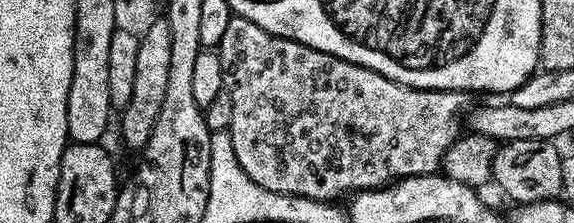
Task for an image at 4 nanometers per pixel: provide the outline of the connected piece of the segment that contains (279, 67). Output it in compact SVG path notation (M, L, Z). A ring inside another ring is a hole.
M231 17L229 28L219 41L217 53L221 60L223 88L229 92L229 96L233 100L233 120L229 133L233 140L233 152L237 152L237 164L241 164L241 168L245 168L245 176L249 176L249 180L253 180L253 184L261 184L261 188L269 188L269 192L309 196L313 200L335 202L346 190L351 190L350 192L376 190L378 186L398 182L400 178L416 178L434 174L442 167L445 152L460 138L461 131L465 126L465 115L473 106L470 93L461 90L418 90L412 86L394 82L369 68L358 66L349 60L341 60L329 52L309 48L292 38L282 38L271 34L265 28L253 24L253 20L248 18Z

